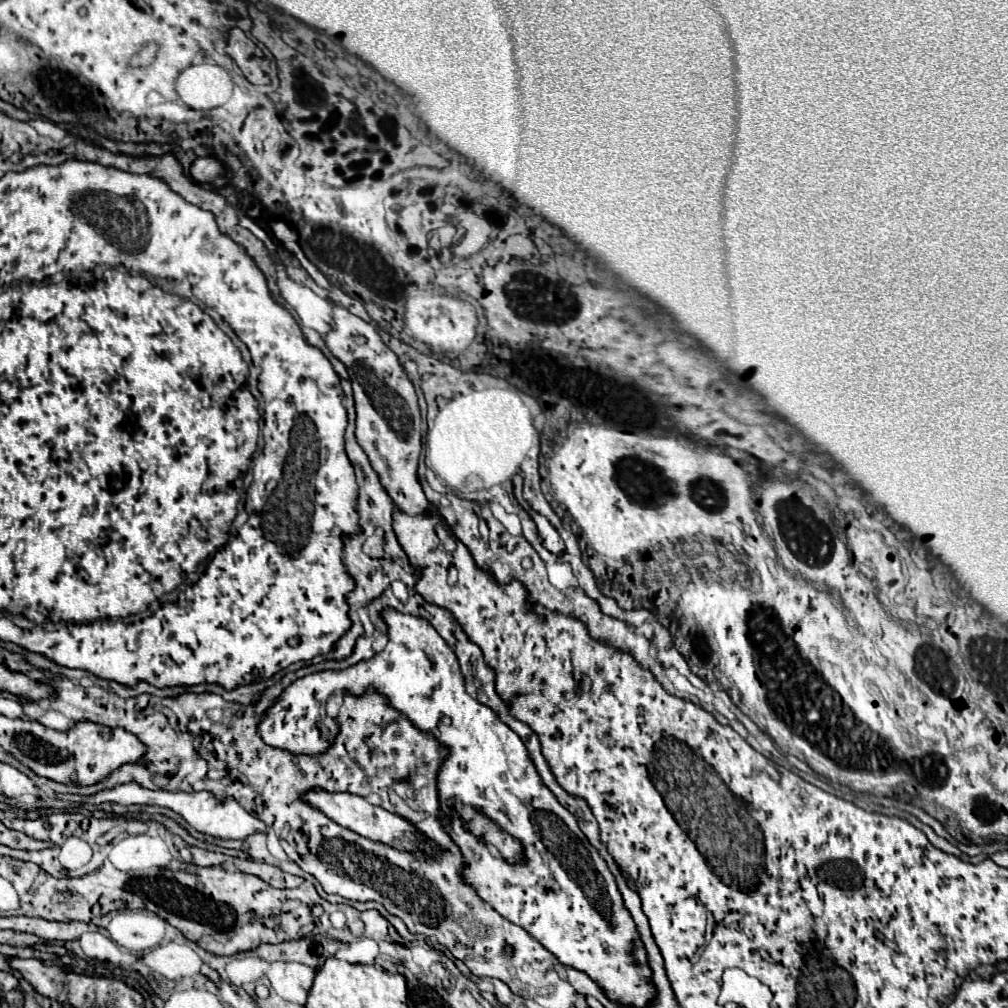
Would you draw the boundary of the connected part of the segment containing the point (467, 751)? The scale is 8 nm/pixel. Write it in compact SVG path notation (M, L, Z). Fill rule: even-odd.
M383 611L383 619L389 627L389 643L369 661L361 661L343 671L321 671L312 673L285 689L279 701L269 709L267 717L259 725L259 733L263 741L271 747L285 749L293 755L321 755L325 753L339 735L339 723L325 713L325 705L335 691L353 693L361 697L361 693L369 693L369 689L377 689L383 697L387 697L389 705L397 709L401 715L409 717L413 727L429 733L441 747L447 749L439 771L437 771L437 793L439 793L439 821L447 833L451 833L453 843L459 847L463 857L461 875L467 885L471 885L477 895L489 903L497 913L501 913L511 923L527 929L541 945L545 945L563 965L585 971L593 977L605 995L617 1003L645 1007L649 999L653 999L653 985L649 981L651 969L645 961L645 949L637 937L635 923L629 911L623 907L621 893L615 885L611 871L605 861L599 857L595 847L587 841L583 831L577 825L577 819L557 803L553 793L541 785L541 779L535 771L533 761L527 755L527 749L519 735L507 727L487 705L479 703L465 691L465 677L459 669L459 661L453 649L441 639L441 635L433 629L433 625L421 617L405 615L399 611ZM455 805L471 805L481 809L489 819L497 821L501 829L509 835L517 837L525 849L525 861L521 865L505 863L503 859L493 857L493 853L477 841L459 821L455 813Z

